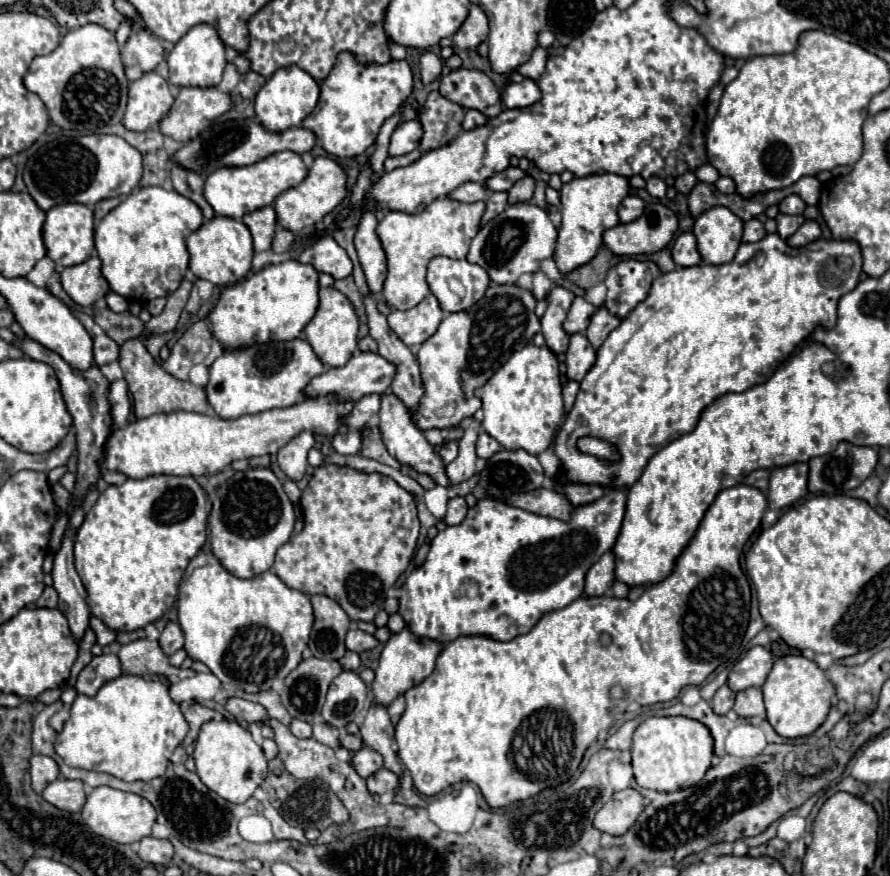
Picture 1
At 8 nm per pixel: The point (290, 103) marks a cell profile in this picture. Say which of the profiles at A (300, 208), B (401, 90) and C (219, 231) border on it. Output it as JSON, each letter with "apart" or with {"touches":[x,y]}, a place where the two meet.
{"A":"apart","B":{"touches":[315,104]},"C":"apart"}

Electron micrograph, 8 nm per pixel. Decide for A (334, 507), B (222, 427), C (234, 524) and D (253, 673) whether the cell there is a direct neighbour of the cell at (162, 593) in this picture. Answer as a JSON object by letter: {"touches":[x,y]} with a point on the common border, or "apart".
{"A":"apart","B":{"touches":[161,474]},"C":{"touches":[207,523]},"D":{"touches":[183,574]}}

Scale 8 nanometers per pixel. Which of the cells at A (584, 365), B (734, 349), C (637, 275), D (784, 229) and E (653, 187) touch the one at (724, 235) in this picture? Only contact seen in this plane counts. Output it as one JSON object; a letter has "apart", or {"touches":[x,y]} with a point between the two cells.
{"A":"apart","B":{"touches":[723,263]},"C":"apart","D":"apart","E":"apart"}

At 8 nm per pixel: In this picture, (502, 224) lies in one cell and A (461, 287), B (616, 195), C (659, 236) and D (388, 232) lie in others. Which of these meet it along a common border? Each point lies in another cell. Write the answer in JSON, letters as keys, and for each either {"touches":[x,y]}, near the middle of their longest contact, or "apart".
{"A":{"touches":[481,267]},"B":{"touches":[555,242]},"C":"apart","D":{"touches":[471,242]}}

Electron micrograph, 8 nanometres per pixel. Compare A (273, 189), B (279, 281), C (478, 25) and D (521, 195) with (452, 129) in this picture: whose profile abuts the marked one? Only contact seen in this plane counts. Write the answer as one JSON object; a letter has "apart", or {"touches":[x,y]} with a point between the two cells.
{"A":"apart","B":"apart","C":"apart","D":"apart"}

